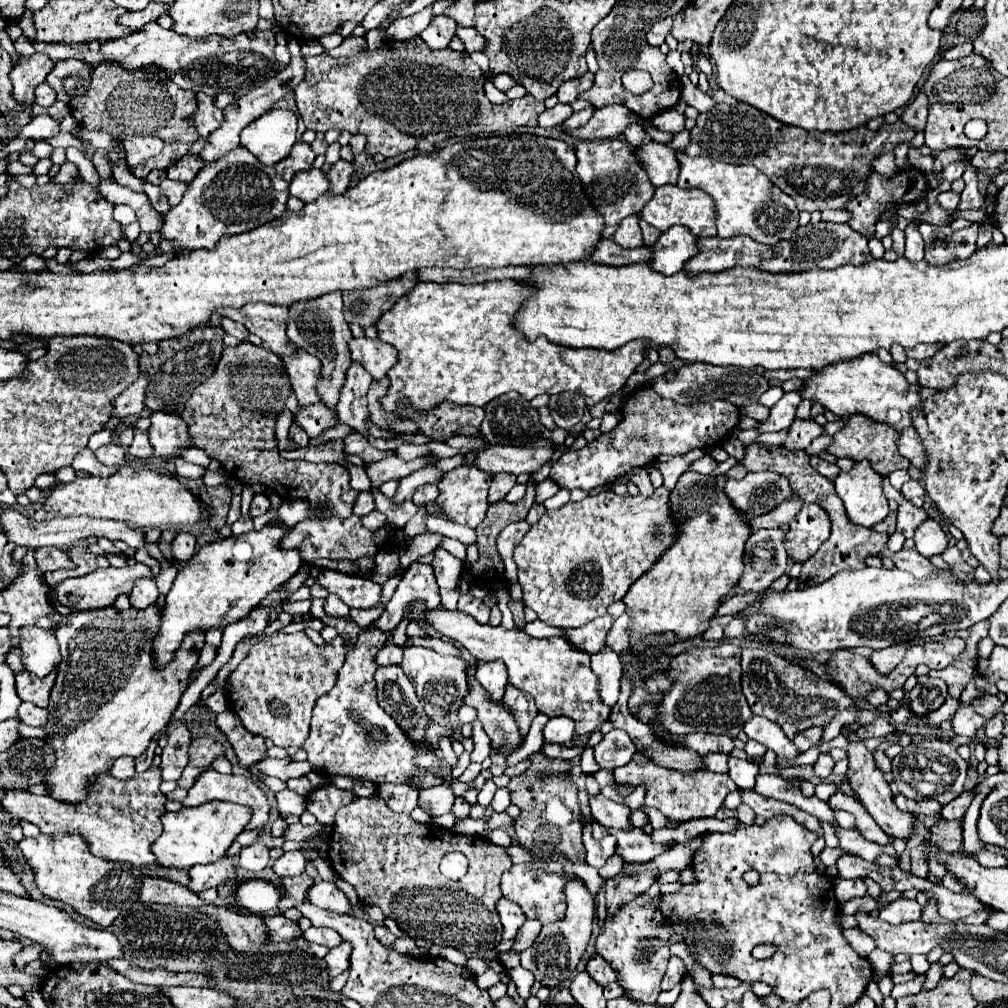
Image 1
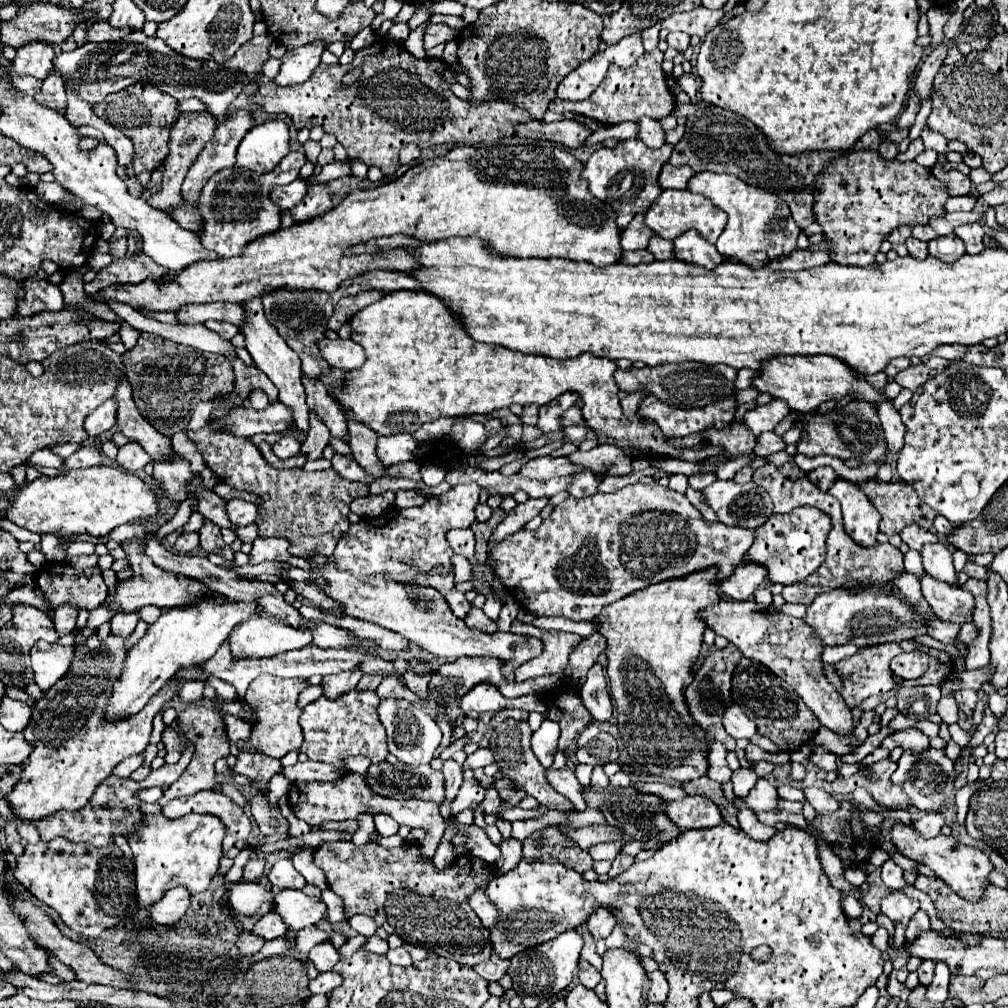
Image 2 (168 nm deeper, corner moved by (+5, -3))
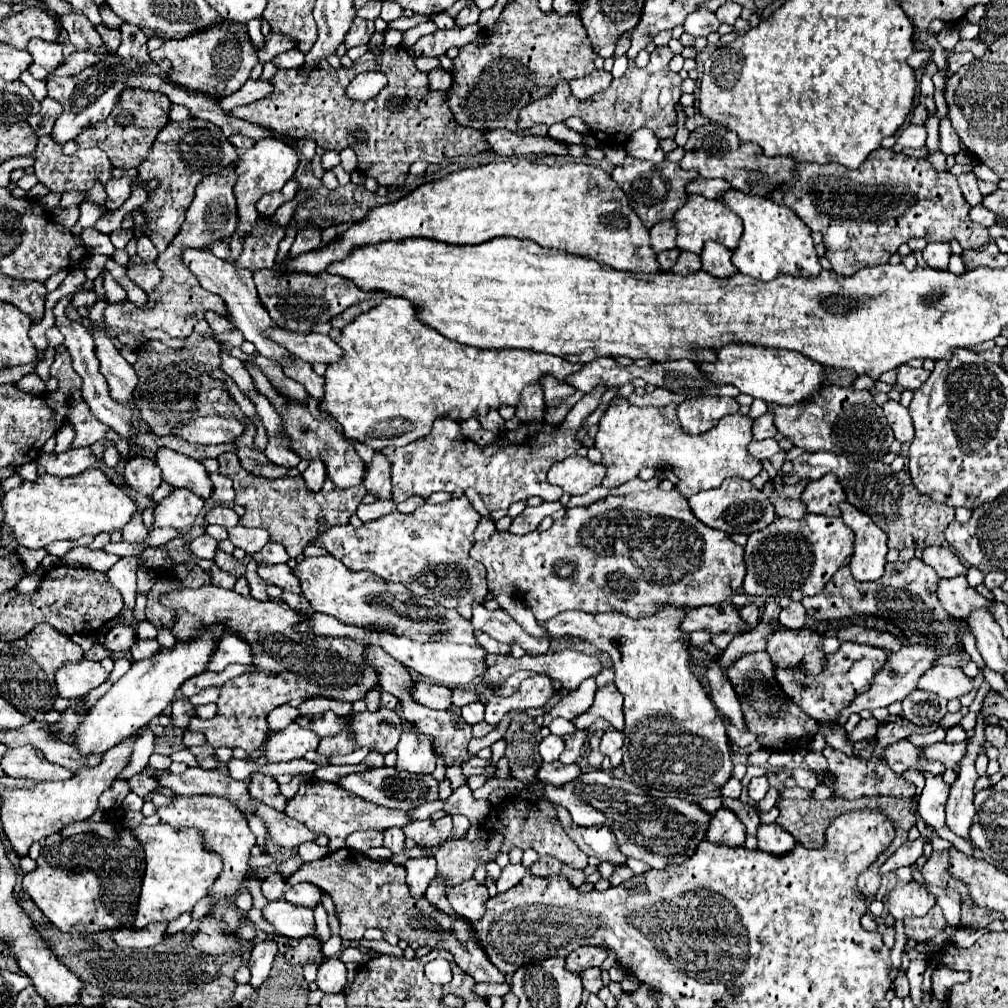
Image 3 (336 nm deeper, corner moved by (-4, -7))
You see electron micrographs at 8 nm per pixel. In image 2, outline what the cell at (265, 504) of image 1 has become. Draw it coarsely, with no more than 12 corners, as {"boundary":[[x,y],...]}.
{"boundary":[[241,498],[227,502],[227,516],[235,526],[255,522],[255,504]]}

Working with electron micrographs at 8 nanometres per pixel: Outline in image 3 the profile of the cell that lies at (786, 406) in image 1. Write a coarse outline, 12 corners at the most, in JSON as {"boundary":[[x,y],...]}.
{"boundary":[[772,410],[754,420],[754,440],[774,438]]}

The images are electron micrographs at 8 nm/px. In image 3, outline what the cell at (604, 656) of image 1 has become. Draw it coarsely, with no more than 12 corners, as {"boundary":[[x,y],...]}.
{"boundary":[[614,684],[596,690],[588,712],[572,720],[588,730],[596,718],[624,728],[622,698]]}

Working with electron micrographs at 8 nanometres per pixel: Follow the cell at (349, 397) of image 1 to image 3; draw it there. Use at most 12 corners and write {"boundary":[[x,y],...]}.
{"boundary":[[380,450],[366,470],[364,486],[388,500],[392,492],[388,458]]}

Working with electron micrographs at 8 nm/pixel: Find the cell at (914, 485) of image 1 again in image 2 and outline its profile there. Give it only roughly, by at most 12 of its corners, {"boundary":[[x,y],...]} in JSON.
{"boundary":[[905,482],[859,488],[883,516],[879,530],[899,534],[909,524],[933,528],[937,512]]}

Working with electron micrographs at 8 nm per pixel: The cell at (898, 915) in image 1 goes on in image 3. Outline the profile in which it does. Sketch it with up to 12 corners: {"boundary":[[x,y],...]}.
{"boundary":[[912,882],[888,894],[894,920],[924,916],[936,898]]}

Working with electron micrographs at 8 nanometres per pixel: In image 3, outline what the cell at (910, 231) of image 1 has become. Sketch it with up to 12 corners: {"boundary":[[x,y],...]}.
{"boundary":[[930,242],[922,250],[926,264],[946,268],[948,242]]}

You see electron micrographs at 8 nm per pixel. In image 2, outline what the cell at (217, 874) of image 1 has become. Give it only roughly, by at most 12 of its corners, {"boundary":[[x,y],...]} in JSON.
{"boundary":[[169,890],[149,918],[155,926],[175,924],[189,908],[187,890]]}

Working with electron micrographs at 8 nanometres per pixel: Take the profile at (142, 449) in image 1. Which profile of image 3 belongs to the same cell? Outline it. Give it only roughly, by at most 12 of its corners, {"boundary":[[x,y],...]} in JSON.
{"boundary":[[130,458],[124,480],[138,494],[152,496],[162,482],[150,458]]}

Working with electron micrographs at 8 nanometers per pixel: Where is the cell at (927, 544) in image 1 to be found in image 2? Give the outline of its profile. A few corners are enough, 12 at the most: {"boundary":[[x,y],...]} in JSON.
{"boundary":[[945,544],[921,550],[931,578],[957,586],[953,558]]}

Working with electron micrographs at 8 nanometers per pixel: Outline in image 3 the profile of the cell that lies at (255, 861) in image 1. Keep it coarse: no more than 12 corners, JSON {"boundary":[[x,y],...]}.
{"boundary":[[280,872],[262,880],[266,900],[284,896],[286,882]]}

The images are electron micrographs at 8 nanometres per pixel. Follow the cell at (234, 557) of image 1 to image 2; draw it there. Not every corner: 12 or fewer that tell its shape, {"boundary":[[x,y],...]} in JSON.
{"boundary":[[257,602],[163,610],[127,652],[105,718],[213,658]]}

